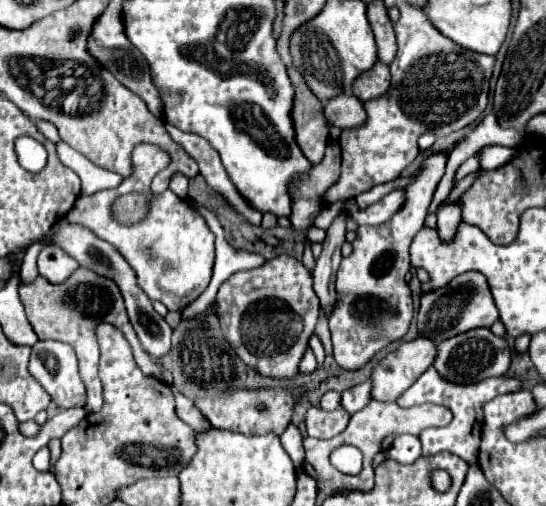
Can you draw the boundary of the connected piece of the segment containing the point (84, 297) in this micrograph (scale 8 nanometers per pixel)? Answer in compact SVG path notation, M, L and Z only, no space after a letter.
M79 267L61 285L47 283L47 279L43 279L43 277L37 277L29 285L23 283L21 285L21 299L23 299L23 305L25 305L27 319L29 319L33 331L37 333L39 339L57 339L57 341L73 345L73 349L77 353L77 359L79 359L81 379L87 385L85 411L95 413L103 405L103 393L101 393L103 385L101 385L99 369L97 369L99 367L99 347L97 347L97 339L95 339L95 325L97 323L111 323L111 325L119 327L125 333L125 337L131 343L131 347L133 347L133 355L137 359L139 369L145 375L163 381L161 367L143 351L143 347L141 347L141 343L139 343L139 339L137 339L137 335L133 331L133 325L131 325L131 321L127 317L127 311L125 311L123 295L121 295L121 291L119 291L115 281L111 281L107 277L101 277L95 271L91 271L91 269Z

